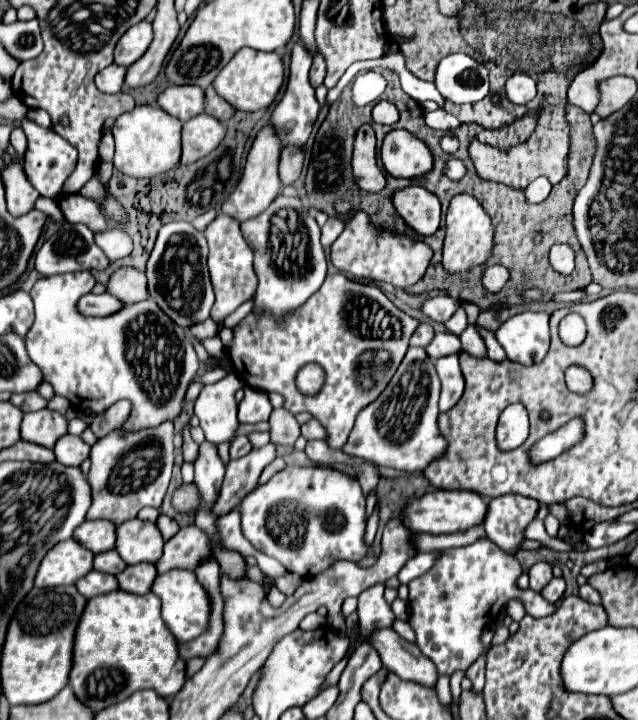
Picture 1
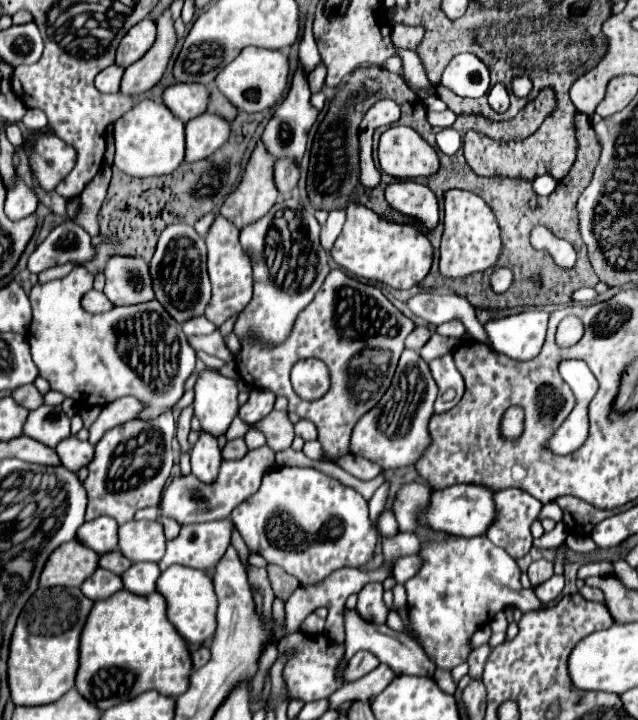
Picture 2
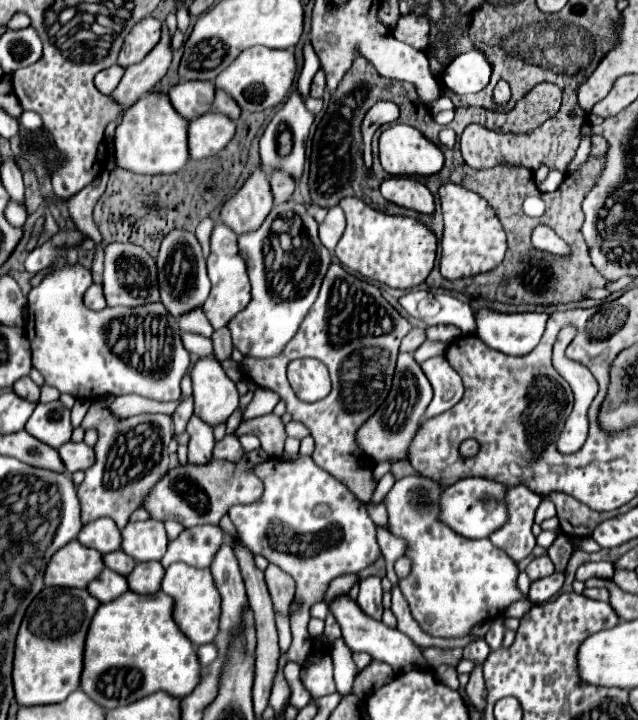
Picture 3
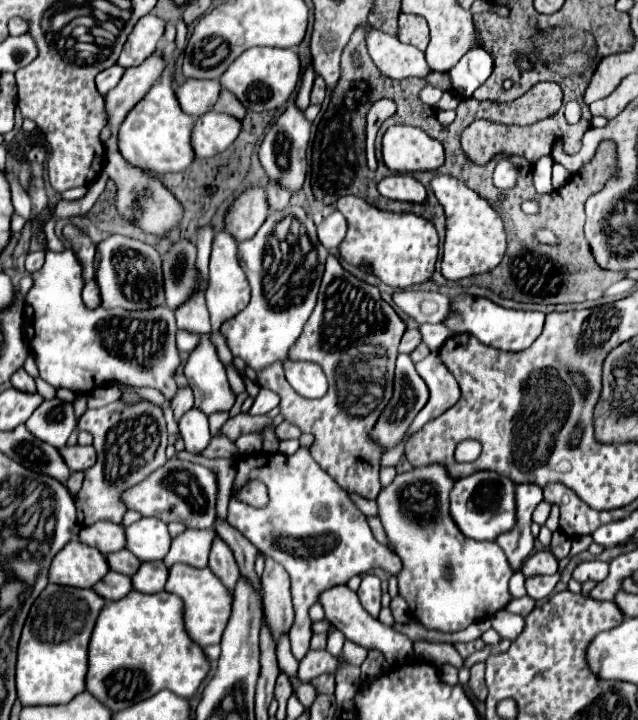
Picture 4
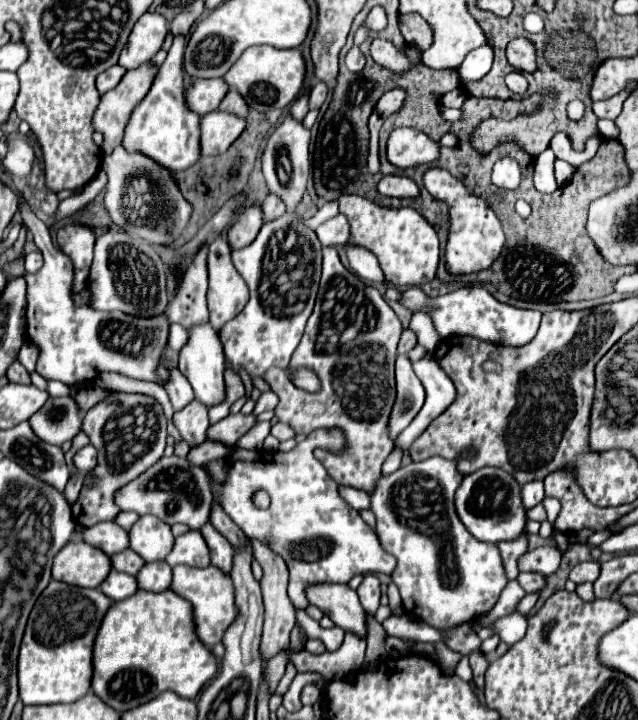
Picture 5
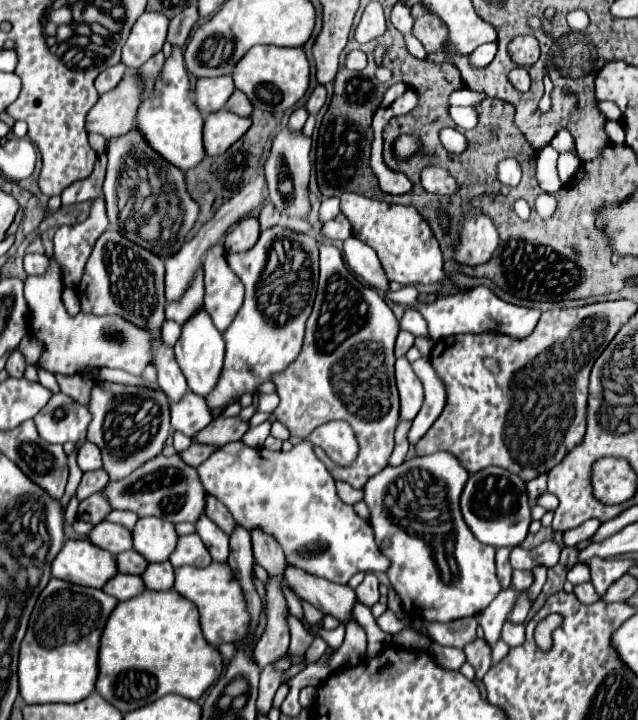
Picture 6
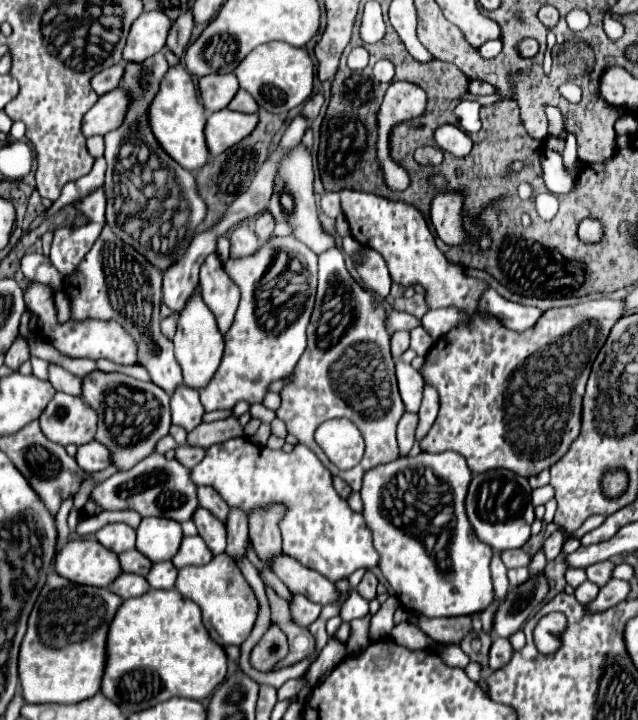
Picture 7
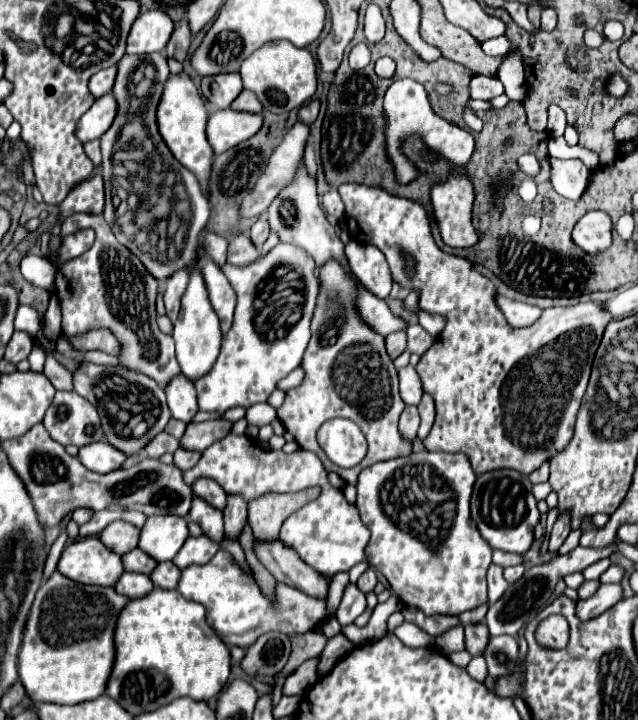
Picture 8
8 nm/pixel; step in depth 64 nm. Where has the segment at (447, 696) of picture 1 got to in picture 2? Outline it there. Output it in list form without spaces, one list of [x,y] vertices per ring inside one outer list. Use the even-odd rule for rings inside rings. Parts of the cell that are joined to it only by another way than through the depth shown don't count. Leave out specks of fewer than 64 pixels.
[[[436,668],[434,680],[440,684],[440,688],[444,688],[444,692],[448,692],[448,694],[454,694],[456,692],[456,682],[454,682],[454,678],[452,678],[452,674],[448,670]]]

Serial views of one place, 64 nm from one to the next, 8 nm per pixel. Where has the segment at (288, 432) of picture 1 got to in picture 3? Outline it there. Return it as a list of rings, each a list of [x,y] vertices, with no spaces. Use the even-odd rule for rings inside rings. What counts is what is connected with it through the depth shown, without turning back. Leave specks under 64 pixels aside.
[[[266,414],[266,416],[260,416],[260,418],[252,418],[252,420],[242,420],[234,434],[236,436],[256,434],[268,456],[280,456],[284,440],[286,440],[284,424],[274,414]]]

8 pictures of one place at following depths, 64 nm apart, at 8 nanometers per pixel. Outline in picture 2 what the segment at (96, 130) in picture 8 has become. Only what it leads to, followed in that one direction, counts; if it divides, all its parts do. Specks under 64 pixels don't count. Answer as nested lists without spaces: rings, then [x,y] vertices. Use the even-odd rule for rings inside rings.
[[[168,10],[156,20],[156,26],[158,26],[158,38],[154,46],[124,72],[120,92],[126,96],[138,96],[156,86],[170,62],[176,44],[176,32]]]

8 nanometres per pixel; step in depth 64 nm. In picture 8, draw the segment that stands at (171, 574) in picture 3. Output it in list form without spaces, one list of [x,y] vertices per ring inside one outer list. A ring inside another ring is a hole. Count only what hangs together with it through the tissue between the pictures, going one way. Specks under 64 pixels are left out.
[[[226,550],[216,552],[216,556],[208,564],[192,564],[184,568],[178,590],[184,598],[206,606],[208,624],[216,630],[226,646],[250,648],[264,632],[270,630],[288,636],[306,634],[310,630],[316,630],[324,620],[330,618],[326,598],[308,596],[282,582],[276,582],[274,600],[266,598],[260,584],[256,582],[254,572],[246,572]]]

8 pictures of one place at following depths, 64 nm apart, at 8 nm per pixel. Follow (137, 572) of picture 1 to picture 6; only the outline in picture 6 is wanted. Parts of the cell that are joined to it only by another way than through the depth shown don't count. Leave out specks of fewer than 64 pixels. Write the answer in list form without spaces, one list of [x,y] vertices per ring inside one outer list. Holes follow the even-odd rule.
[[[170,562],[148,564],[142,580],[150,590],[170,590],[174,586],[174,568]]]

